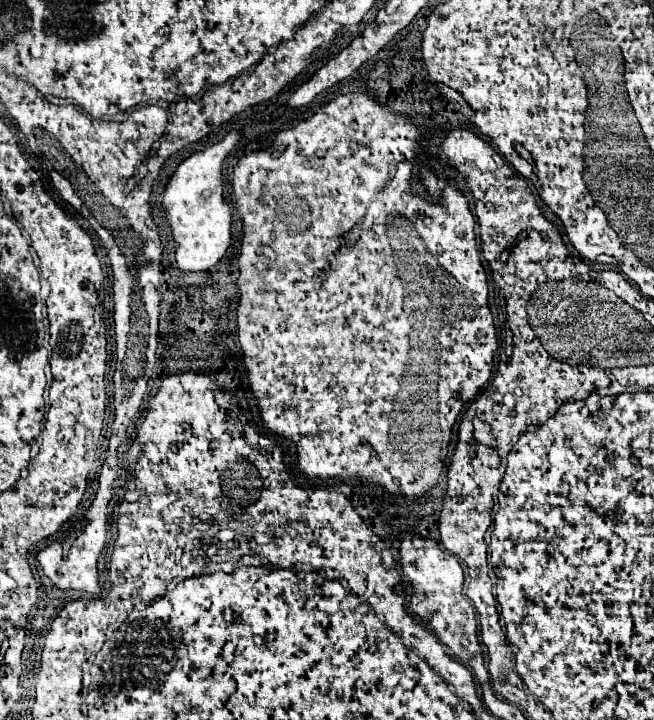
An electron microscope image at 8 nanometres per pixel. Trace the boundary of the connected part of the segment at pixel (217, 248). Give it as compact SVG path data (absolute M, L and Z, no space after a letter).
M229 132L225 140L207 146L185 158L163 192L163 214L173 232L177 268L183 272L213 268L231 244L231 210L223 198L221 164L239 140L239 132Z

